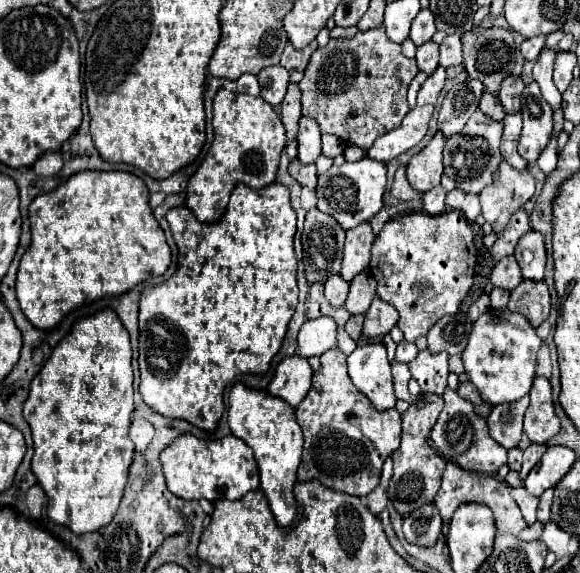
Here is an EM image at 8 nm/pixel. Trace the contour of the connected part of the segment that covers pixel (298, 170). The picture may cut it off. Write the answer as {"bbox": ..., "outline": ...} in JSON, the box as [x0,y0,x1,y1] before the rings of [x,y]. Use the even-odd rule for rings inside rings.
{"bbox":[288,159,316,189],"outline":[[[294,159],[288,167],[290,175],[302,185],[302,187],[308,187],[308,189],[316,189],[316,167],[314,165],[302,165],[298,159]]]}

